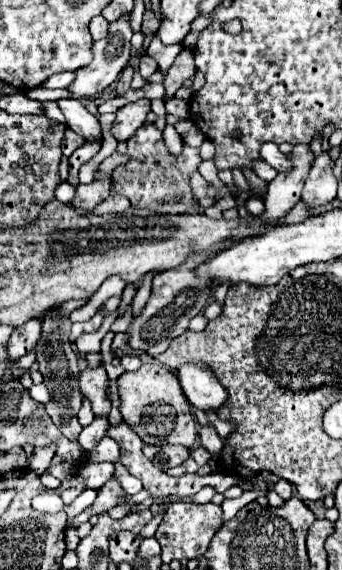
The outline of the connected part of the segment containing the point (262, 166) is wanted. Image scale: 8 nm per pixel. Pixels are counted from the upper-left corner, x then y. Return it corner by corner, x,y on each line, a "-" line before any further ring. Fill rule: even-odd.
259,160
259,162
255,164
255,172
257,172
257,176
263,178
265,182
271,182
271,180
277,176
277,172
275,172
265,160

